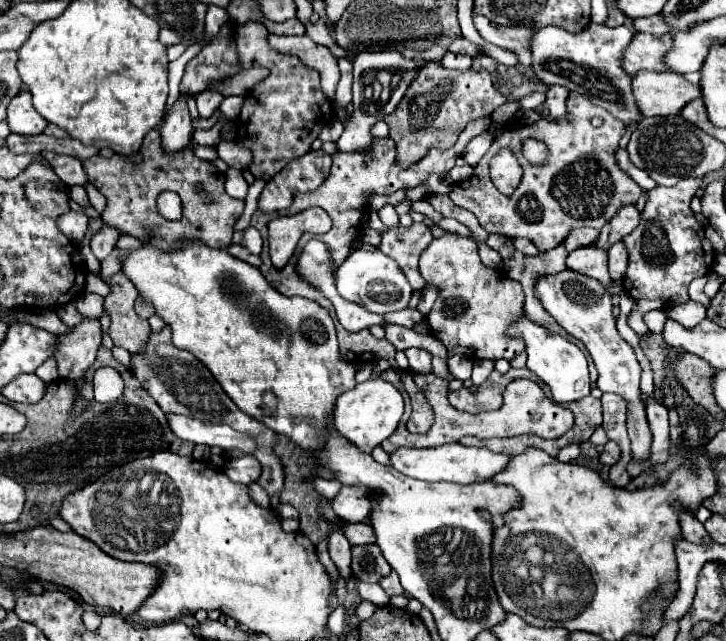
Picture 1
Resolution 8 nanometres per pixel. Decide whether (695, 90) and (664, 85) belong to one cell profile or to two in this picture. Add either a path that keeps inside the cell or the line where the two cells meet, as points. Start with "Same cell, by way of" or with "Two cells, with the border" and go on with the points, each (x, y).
Same cell, by way of (679, 89)

